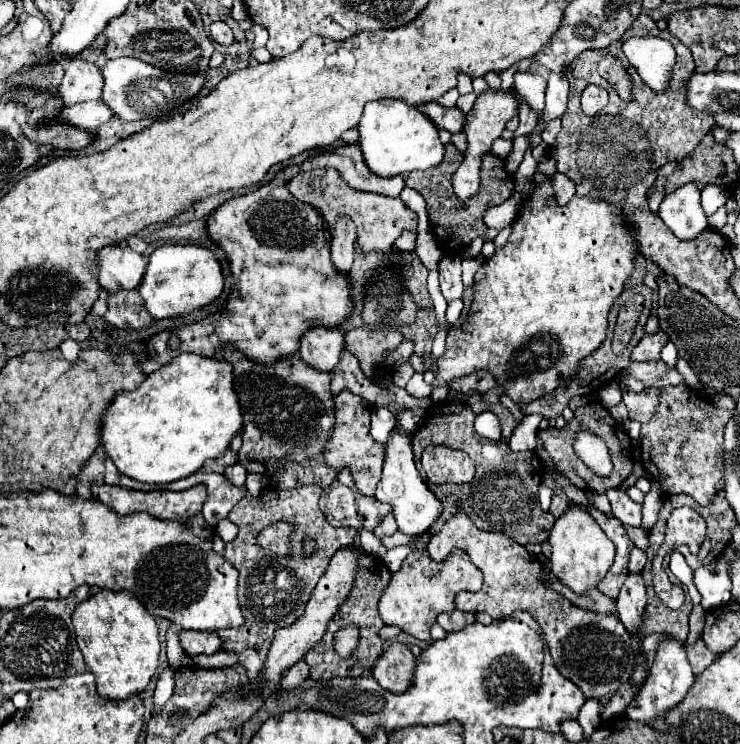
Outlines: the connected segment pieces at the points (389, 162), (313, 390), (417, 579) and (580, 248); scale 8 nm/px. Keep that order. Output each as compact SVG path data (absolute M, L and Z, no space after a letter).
M382 99L368 103L358 123L358 131L364 161L380 177L428 171L444 159L444 145L438 137L438 127L416 105L408 105L404 99Z
M226 347L224 351L226 351L226 361L234 369L234 391L242 407L244 427L242 427L242 449L238 453L238 461L246 467L246 471L270 475L278 459L308 461L310 457L314 457L314 453L320 453L326 447L332 433L332 425L334 425L330 373L322 373L306 365L306 361L298 357L298 353L288 359L278 359L276 363L266 365L266 363L250 361L244 353L240 353L234 347Z
M454 549L444 561L434 561L428 551L412 551L402 567L392 573L390 583L380 595L380 617L386 625L398 625L420 641L430 641L430 627L436 623L438 613L454 611L454 597L462 589L480 589L482 571L470 561L464 549Z
M546 177L544 185L534 187L532 197L522 205L506 245L490 261L482 263L474 285L464 289L464 309L452 331L448 331L446 353L436 361L438 375L433 387L448 385L450 379L459 379L478 369L488 369L520 407L552 393L560 381L570 381L582 369L582 361L606 339L608 311L634 271L632 261L638 253L638 243L634 233L622 223L620 211L612 205L590 197L574 197L564 207L546 205L550 195L554 195L554 189L550 177Z

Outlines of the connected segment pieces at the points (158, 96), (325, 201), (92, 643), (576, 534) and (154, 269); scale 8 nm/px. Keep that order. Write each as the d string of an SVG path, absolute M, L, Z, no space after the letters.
M120 57L108 61L102 67L104 75L104 95L102 101L124 121L138 121L138 119L162 119L174 107L194 99L204 81L204 73L170 73L162 71L154 65L146 65L144 61L136 61L136 57Z
M312 169L306 173L298 173L294 175L288 183L286 183L288 191L294 193L294 197L298 201L304 201L308 205L312 205L322 219L326 221L326 227L330 231L330 235L334 233L334 225L340 217L348 217L354 221L356 231L358 231L358 241L356 241L356 249L362 253L370 253L370 251L390 251L394 241L398 239L398 235L404 229L412 229L416 231L416 213L406 209L400 197L384 197L384 195L376 195L376 193L364 193L364 191L356 191L352 189L342 175L336 169Z
M100 589L76 607L72 621L86 669L96 677L98 695L118 701L144 693L158 667L160 643L156 621L140 601L126 591L114 593Z
M578 505L568 507L566 513L556 519L548 543L552 547L550 555L552 575L576 595L584 595L586 591L594 589L608 573L614 559L614 543L606 537L606 533L598 527L598 523Z
M162 245L154 249L138 285L140 297L154 319L184 315L204 307L222 293L222 269L216 257L198 245Z

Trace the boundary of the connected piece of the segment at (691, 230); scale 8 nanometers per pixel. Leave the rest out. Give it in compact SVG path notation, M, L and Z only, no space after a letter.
M686 183L668 193L660 203L658 217L680 239L694 239L708 227L696 183Z

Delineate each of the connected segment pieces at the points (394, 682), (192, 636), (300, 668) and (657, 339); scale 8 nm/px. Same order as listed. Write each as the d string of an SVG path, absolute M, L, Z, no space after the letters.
M390 643L388 649L372 665L372 677L384 689L390 689L394 693L410 685L412 671L414 671L414 655L404 643Z
M180 631L180 643L184 647L184 651L194 657L194 655L200 655L200 653L206 653L206 655L212 655L216 651L222 649L222 639L216 635L216 633L204 633L204 631Z
M302 659L302 661L298 661L290 671L284 673L280 689L292 689L292 687L298 687L300 683L306 681L308 675L310 675L310 667L308 667L308 663Z
M664 331L646 333L640 343L632 351L632 361L658 361L662 347L668 343L668 335Z

